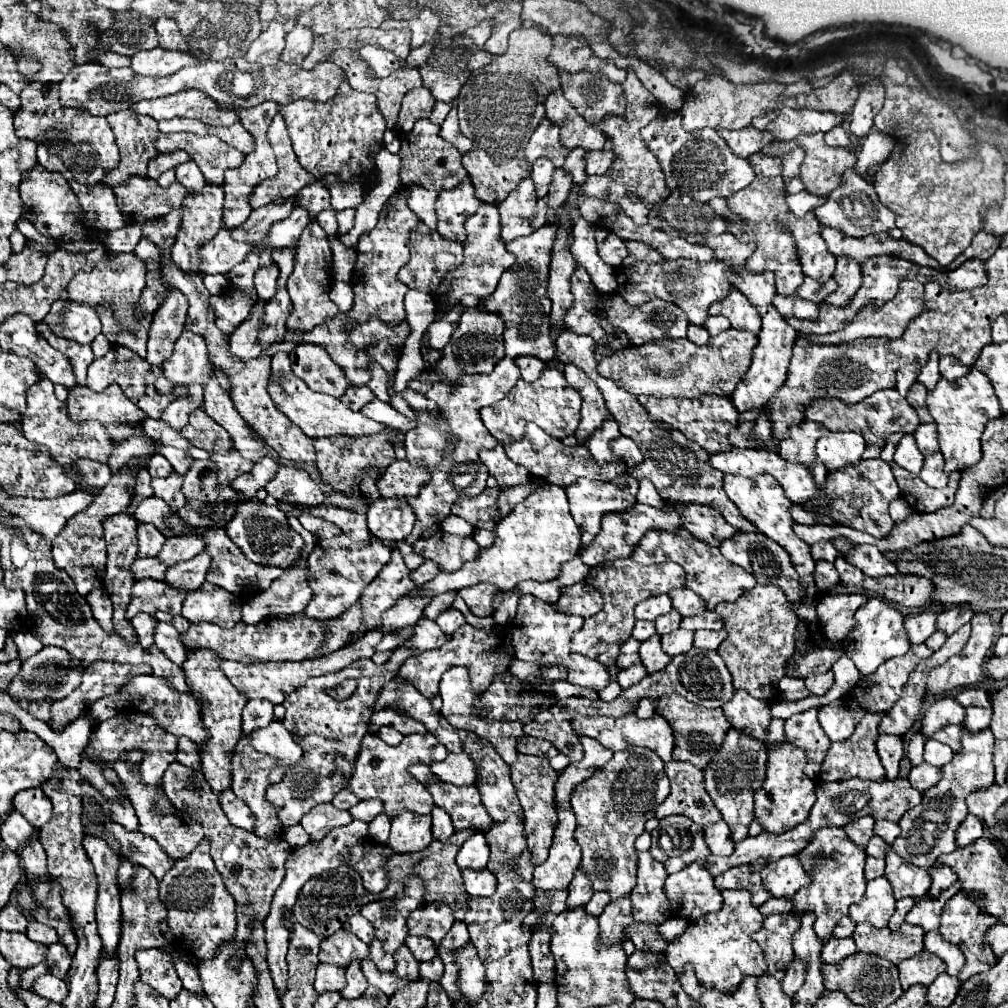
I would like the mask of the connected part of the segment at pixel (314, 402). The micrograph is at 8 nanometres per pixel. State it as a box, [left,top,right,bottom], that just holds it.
[269,373,403,445]

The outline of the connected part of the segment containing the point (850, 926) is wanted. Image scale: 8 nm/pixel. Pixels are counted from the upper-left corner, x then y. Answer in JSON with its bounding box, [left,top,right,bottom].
[833,917,855,937]

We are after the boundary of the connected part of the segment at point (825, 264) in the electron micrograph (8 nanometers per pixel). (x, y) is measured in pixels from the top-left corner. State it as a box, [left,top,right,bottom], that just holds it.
[781,211,837,281]

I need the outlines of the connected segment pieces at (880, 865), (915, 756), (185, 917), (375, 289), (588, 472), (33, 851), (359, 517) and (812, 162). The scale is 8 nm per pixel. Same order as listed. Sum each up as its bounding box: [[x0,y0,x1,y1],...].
[[865,857,885,881],[907,733,927,765],[159,839,235,961],[343,193,419,329],[505,423,627,487],[17,829,47,877],[299,503,371,543],[761,133,861,195]]

